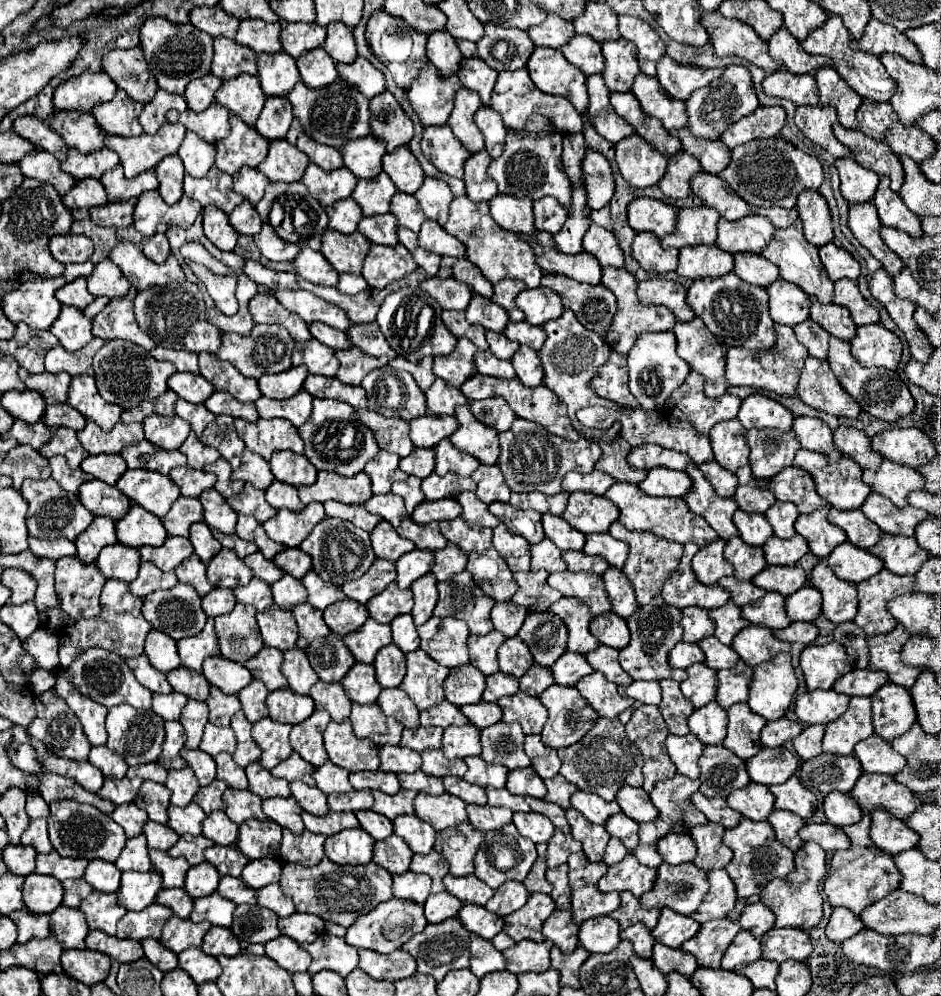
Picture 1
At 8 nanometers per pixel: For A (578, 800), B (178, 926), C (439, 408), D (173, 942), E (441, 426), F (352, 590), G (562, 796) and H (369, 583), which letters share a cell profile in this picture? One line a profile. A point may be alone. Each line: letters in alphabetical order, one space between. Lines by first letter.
A
B D
C
E
F H
G

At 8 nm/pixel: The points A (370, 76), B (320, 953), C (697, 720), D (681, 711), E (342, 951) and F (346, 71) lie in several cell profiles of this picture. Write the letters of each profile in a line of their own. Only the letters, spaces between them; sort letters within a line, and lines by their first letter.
A F
B E
C
D

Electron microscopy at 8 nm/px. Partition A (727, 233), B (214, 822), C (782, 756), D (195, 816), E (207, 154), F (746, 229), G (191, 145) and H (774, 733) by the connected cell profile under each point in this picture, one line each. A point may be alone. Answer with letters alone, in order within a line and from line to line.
A F
B
C
D
E G
H

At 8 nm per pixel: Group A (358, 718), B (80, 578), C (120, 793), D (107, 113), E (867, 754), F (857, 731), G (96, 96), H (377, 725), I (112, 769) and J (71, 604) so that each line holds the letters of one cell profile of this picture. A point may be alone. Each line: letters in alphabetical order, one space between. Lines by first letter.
A H
B J
C
D
E
F
G
I

